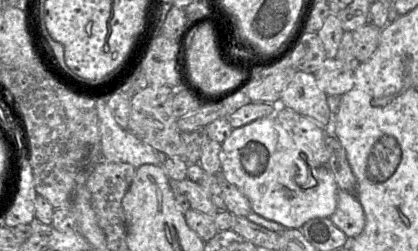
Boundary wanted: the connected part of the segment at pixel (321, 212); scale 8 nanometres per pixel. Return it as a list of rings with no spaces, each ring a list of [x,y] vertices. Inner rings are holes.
[[[276,113],[274,117],[263,117],[234,128],[221,144],[220,161],[220,172],[247,196],[251,211],[288,229],[300,229],[310,219],[330,217],[337,208],[339,189],[333,173],[327,166],[309,163],[305,153],[285,138]]]

